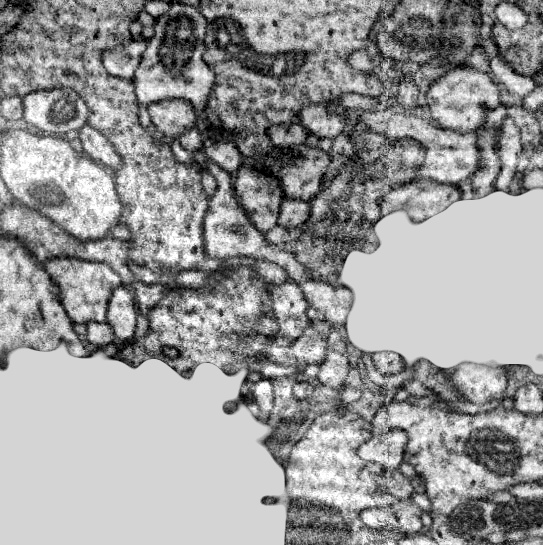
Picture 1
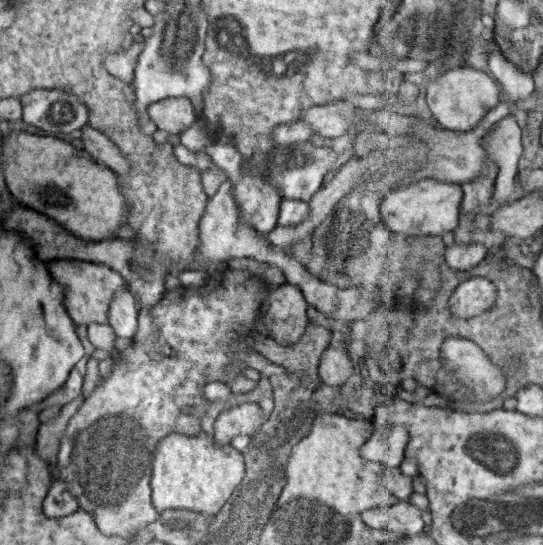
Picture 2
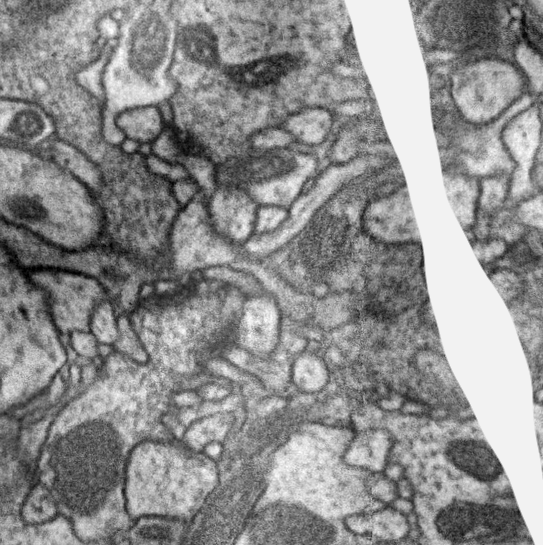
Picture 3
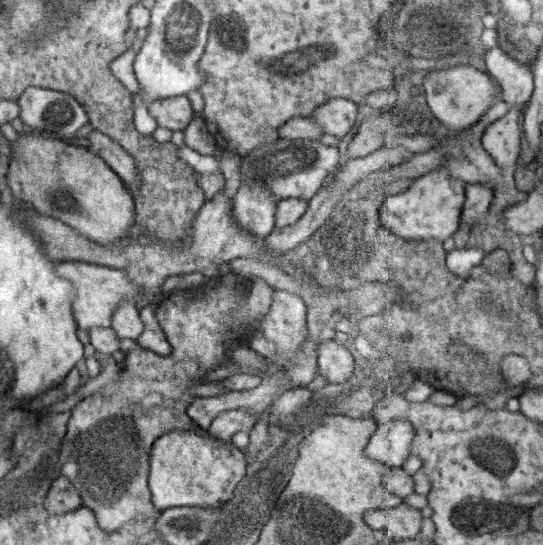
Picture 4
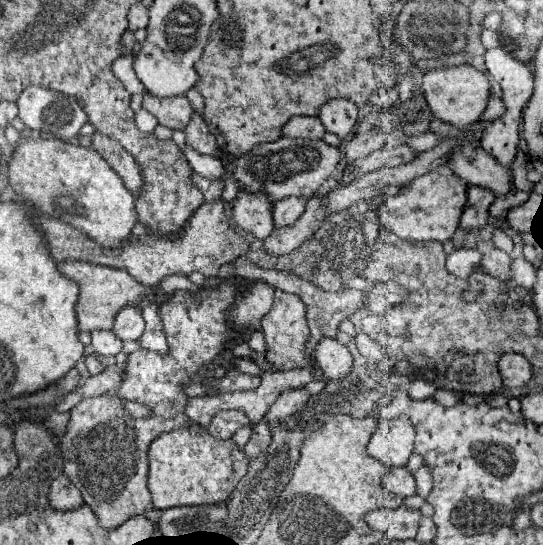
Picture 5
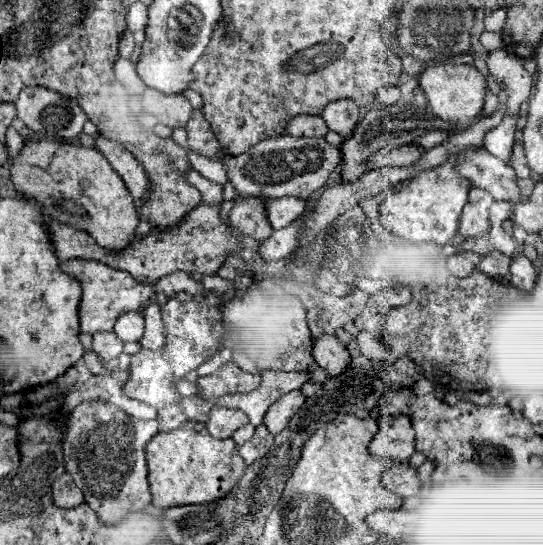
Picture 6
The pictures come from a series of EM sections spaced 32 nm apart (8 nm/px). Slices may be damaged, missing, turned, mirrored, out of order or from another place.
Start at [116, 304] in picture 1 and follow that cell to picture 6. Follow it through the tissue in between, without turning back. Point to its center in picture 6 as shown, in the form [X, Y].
[131, 328]

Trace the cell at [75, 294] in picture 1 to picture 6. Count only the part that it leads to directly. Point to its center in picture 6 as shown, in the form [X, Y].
[107, 294]

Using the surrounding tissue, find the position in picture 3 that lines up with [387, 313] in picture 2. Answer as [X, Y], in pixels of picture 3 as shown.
[360, 322]

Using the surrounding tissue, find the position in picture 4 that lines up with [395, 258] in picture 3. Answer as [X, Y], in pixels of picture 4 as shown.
[416, 251]

